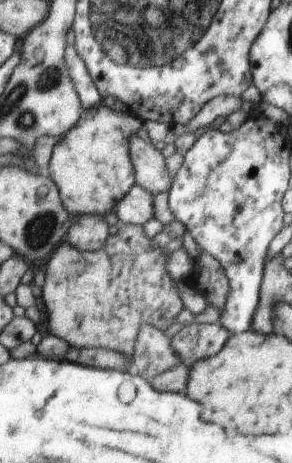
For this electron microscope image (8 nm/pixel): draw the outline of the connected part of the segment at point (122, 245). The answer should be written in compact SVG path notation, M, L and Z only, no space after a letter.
M120 224L117 233L110 236L110 239L107 240L107 244L101 248L101 250L81 251L69 243L63 242L61 246L58 247L58 250L54 252L54 255L51 256L51 260L45 262L47 270L44 272L42 297L43 302L45 303L45 308L47 308L46 324L49 326L49 332L53 334L53 336L63 338L65 342L69 342L71 348L109 348L109 350L121 352L121 354L125 354L125 356L130 359L131 368L133 365L131 360L133 356L133 348L135 348L135 340L137 340L137 334L139 334L141 324L151 324L151 326L163 331L169 326L169 324L175 322L177 314L185 308L185 305L181 302L179 290L177 290L177 286L175 286L173 278L169 276L167 266L165 266L170 254L167 250L163 250L163 248L153 248L153 246L151 246L151 239L152 238L147 238L147 234L145 234L145 230L143 230L142 226Z

